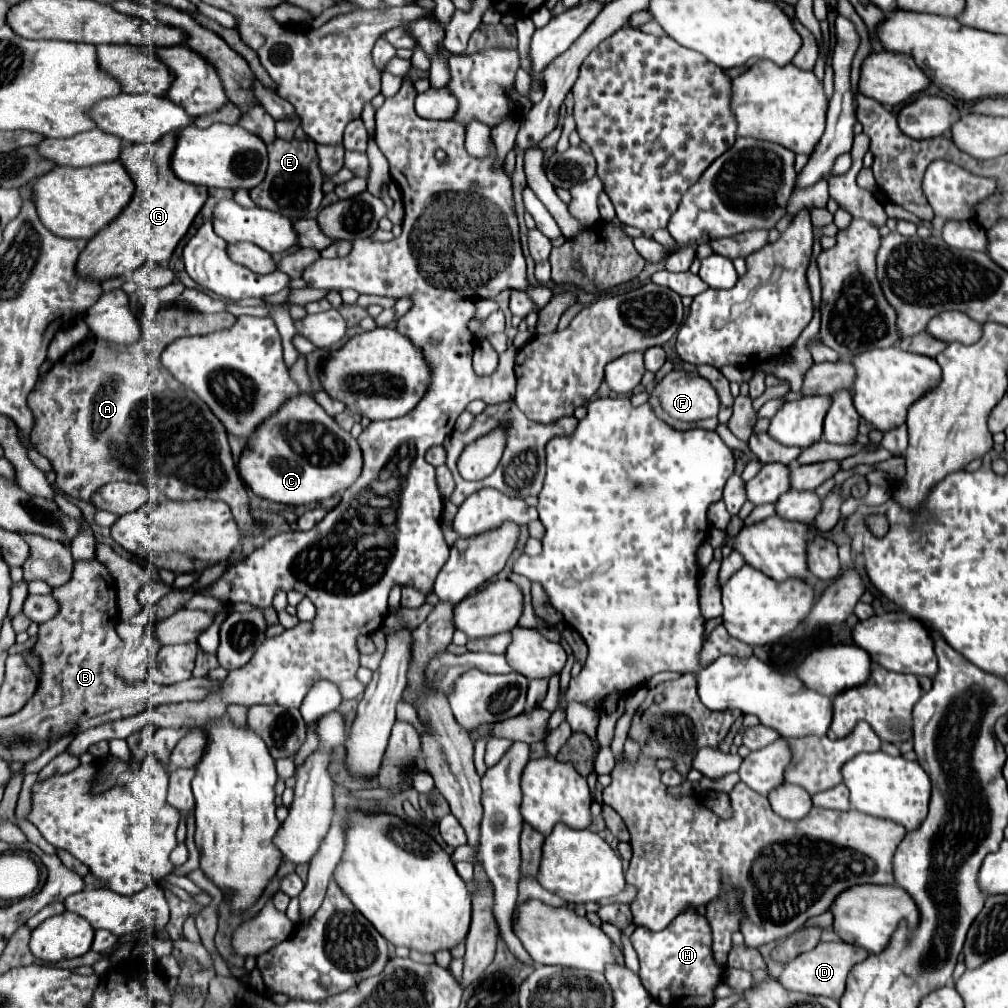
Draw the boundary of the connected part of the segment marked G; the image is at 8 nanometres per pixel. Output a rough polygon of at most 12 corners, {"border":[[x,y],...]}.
{"border":[[175,135],[125,143],[129,205],[89,239],[85,279],[163,265],[207,201],[171,175]]}

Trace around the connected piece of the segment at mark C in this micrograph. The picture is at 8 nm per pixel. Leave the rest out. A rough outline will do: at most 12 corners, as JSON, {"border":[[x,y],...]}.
{"border":[[309,393],[249,435],[255,495],[323,501],[359,477],[357,439]]}

